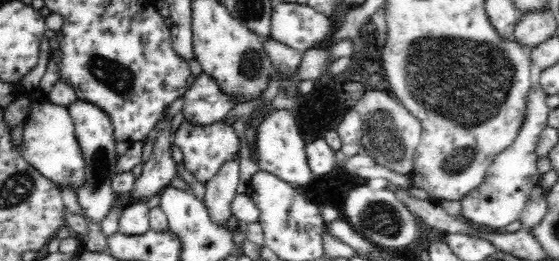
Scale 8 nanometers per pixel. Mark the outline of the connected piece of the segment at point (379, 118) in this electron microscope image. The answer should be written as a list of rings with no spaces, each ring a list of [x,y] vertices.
[[[370,90],[366,92],[354,108],[363,123],[362,144],[368,156],[398,174],[409,174],[413,169],[413,156],[421,139],[420,121],[411,116],[388,90]]]

